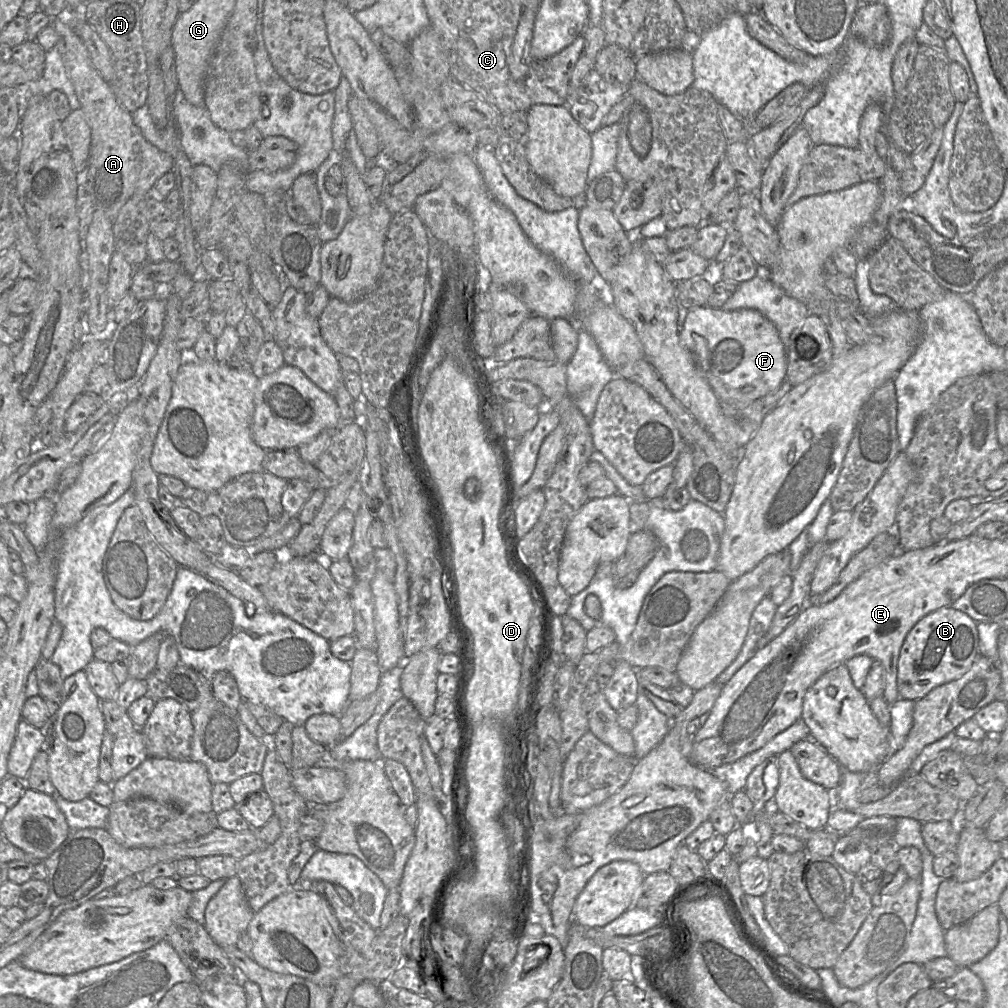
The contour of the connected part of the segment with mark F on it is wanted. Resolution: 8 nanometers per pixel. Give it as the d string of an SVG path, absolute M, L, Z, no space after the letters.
M711 306L689 308L680 339L706 376L720 402L746 407L786 380L785 345L776 326L754 309L726 311Z

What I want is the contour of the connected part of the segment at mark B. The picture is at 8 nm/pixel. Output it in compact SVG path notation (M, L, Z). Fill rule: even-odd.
M946 606L922 617L908 632L897 663L899 697L917 700L932 689L962 677L979 653L977 623L962 611Z

